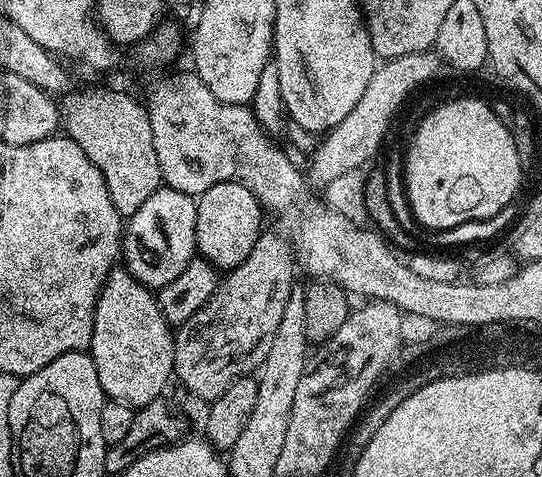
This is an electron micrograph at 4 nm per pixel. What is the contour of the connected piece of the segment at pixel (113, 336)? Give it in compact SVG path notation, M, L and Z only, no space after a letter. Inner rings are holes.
M126 268L112 270L103 291L99 293L89 353L97 368L97 380L101 380L104 395L116 402L124 402L126 406L138 408L150 402L160 401L164 397L163 389L166 388L167 381L172 381L175 372L173 327L165 320L158 297L148 286L138 282Z

